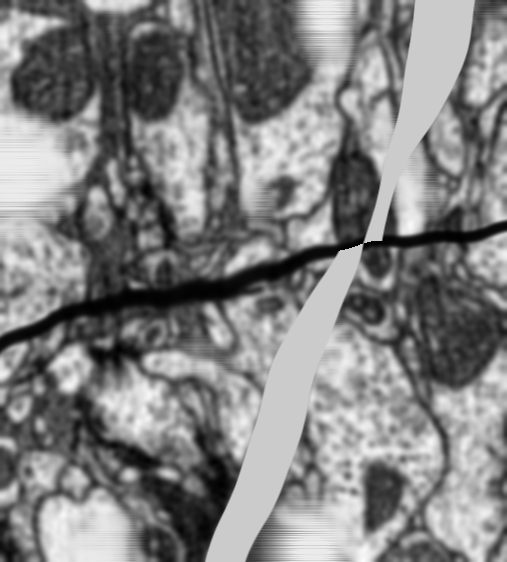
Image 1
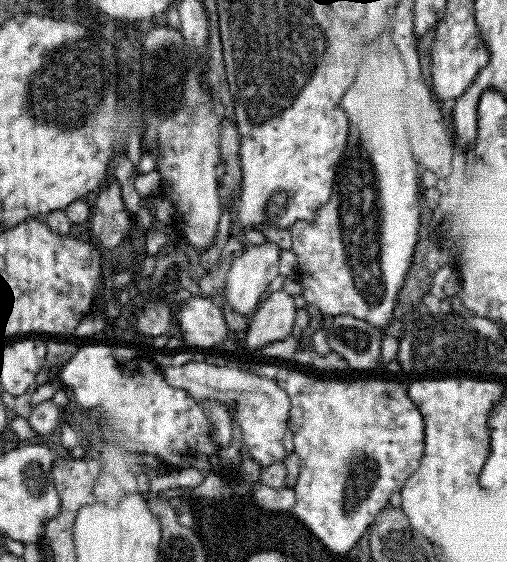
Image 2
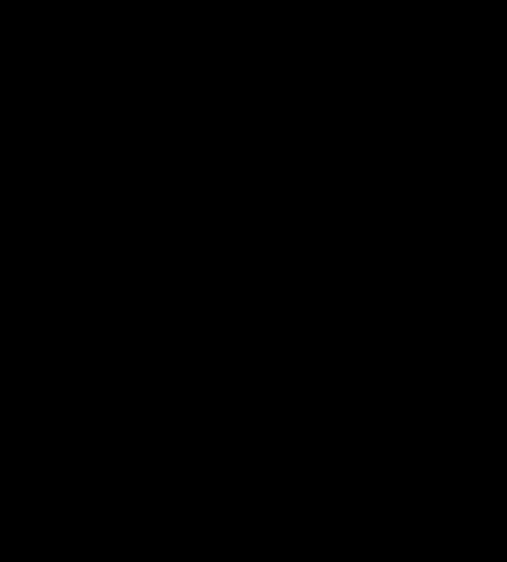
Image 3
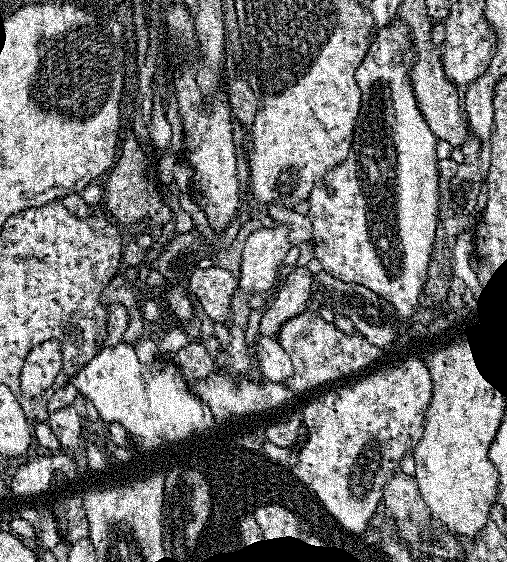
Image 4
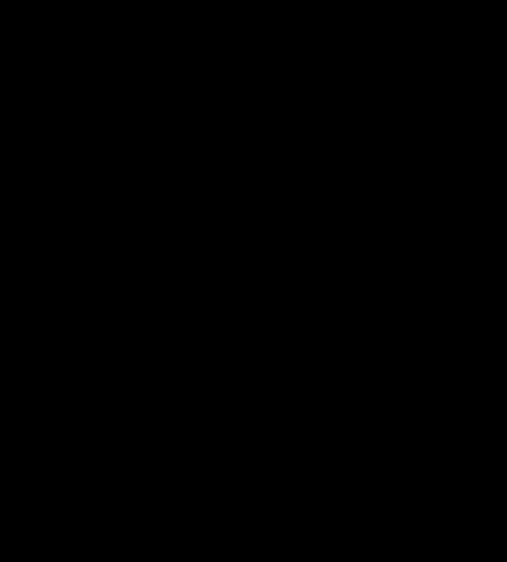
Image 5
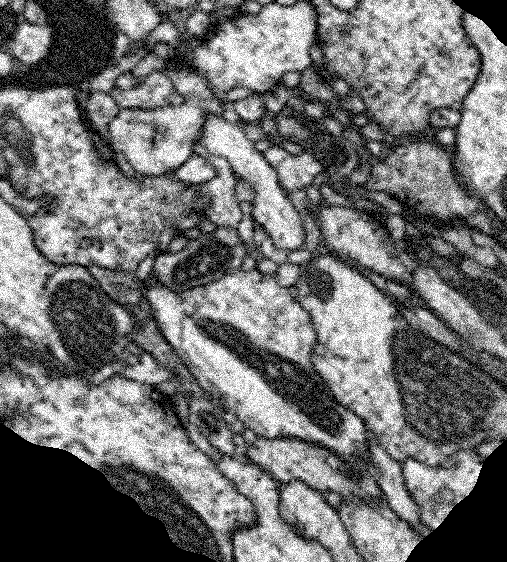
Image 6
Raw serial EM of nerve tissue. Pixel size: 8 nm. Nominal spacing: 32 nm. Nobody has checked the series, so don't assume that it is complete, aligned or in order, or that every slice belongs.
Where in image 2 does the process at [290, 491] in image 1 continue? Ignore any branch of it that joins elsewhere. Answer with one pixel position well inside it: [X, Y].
[275, 475]

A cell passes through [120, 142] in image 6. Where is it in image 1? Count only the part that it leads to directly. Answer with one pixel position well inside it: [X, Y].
[240, 405]

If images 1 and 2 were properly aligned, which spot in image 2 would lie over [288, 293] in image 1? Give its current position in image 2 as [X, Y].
[308, 337]

